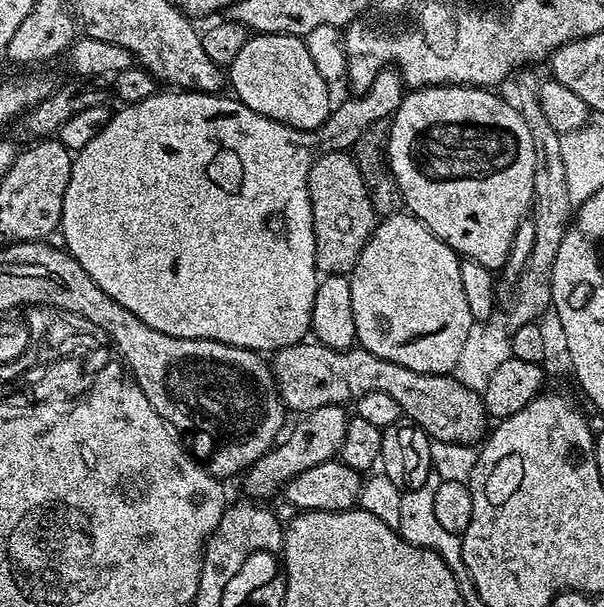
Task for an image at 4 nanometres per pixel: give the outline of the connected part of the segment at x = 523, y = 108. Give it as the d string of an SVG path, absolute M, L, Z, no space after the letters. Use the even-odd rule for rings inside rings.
M524 68L502 83L503 93L514 108L526 120L530 128L530 140L534 144L534 192L530 217L534 222L535 241L530 258L521 274L511 287L512 307L508 310L509 327L515 328L522 324L530 324L540 320L544 313L553 309L552 304L552 273L554 260L558 256L558 248L562 248L562 240L568 231L568 225L574 217L574 207L570 200L570 191L566 188L566 172L562 168L562 140L560 134L546 120L540 103L541 79L536 78L535 69ZM505 90L505 91L504 91ZM508 93L508 94L507 94Z

